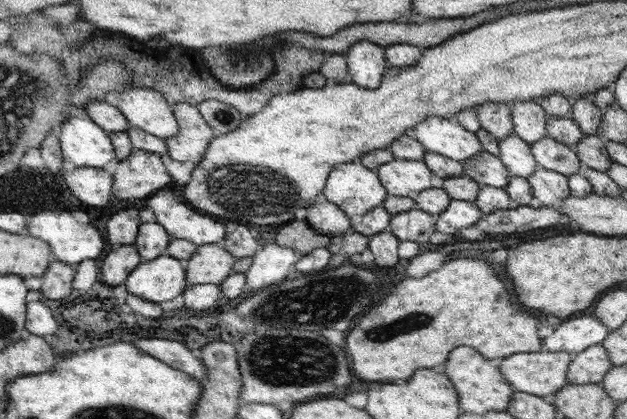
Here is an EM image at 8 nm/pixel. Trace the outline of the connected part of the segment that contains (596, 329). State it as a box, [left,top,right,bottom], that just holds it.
[542,316,610,352]

